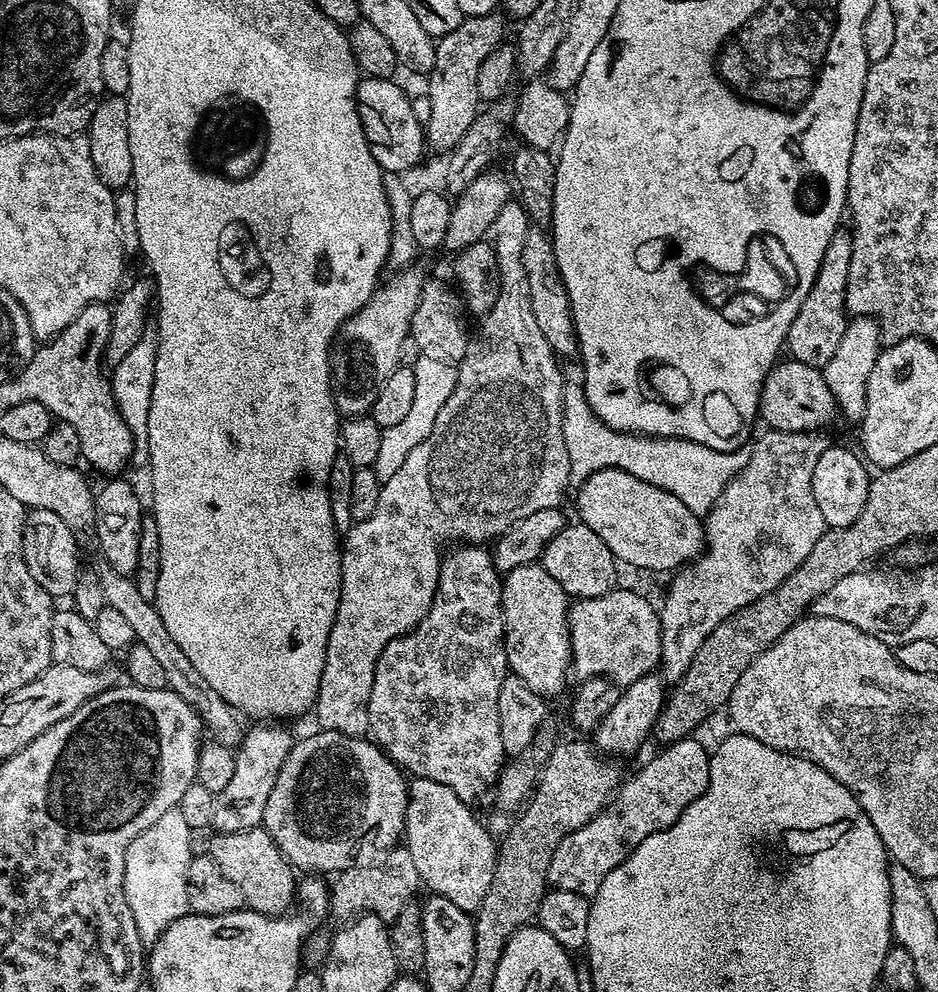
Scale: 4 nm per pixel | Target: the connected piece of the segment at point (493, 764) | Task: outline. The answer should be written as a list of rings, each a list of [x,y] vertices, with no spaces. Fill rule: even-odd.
[[[476,542],[452,550],[440,561],[436,597],[424,621],[414,631],[391,640],[378,658],[368,703],[368,731],[405,773],[442,782],[472,806],[495,789],[506,767],[502,726],[498,722],[498,690],[510,669],[504,649],[502,576],[492,564],[492,553]]]

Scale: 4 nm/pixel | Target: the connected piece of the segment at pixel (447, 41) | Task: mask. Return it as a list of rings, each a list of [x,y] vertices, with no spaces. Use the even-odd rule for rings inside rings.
[[[500,14],[469,16],[460,23],[458,30],[450,30],[450,34],[436,40],[434,66],[426,76],[428,80],[426,94],[430,98],[426,144],[431,151],[433,148],[436,152],[444,152],[443,154],[451,153],[456,143],[462,138],[462,134],[470,130],[470,122],[474,122],[476,113],[481,111],[478,66],[482,66],[486,54],[500,47],[505,39],[503,19],[505,20],[505,17]]]

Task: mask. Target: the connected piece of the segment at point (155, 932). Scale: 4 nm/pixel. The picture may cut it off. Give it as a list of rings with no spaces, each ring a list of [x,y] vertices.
[[[177,810],[162,814],[150,830],[142,830],[134,842],[130,842],[130,850],[126,854],[126,878],[124,889],[126,890],[126,902],[130,902],[130,914],[134,914],[134,926],[138,926],[138,934],[145,945],[155,944],[156,939],[178,918],[189,915],[190,901],[188,899],[188,863],[192,861],[194,849],[192,849],[192,829],[182,818]]]

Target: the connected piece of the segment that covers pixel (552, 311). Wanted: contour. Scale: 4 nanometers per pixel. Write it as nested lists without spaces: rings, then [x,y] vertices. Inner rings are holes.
[[[535,226],[529,227],[526,240],[522,242],[522,267],[526,270],[526,283],[530,286],[530,306],[534,309],[534,318],[546,337],[546,342],[550,342],[552,351],[557,357],[575,357],[578,352],[576,327],[572,321],[566,288],[554,258],[552,237],[547,231]]]

